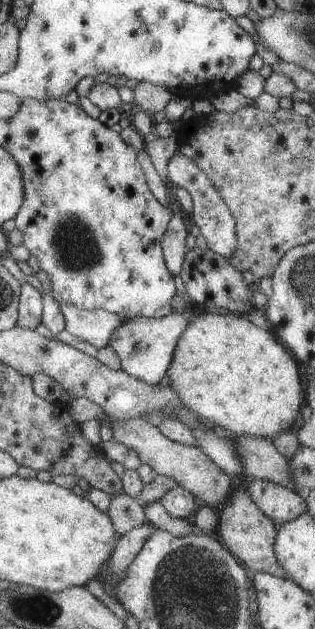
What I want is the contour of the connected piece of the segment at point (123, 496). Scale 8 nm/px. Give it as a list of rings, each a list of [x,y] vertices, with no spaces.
[[[122,489],[118,495],[110,498],[106,515],[118,536],[146,521],[143,509],[135,501],[134,495],[125,493]]]

